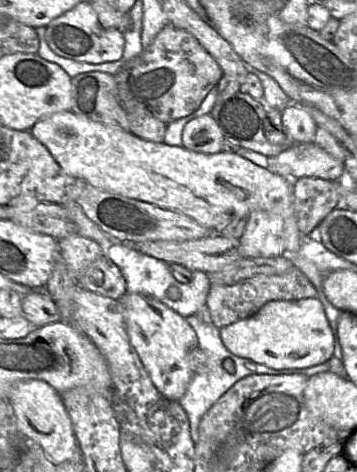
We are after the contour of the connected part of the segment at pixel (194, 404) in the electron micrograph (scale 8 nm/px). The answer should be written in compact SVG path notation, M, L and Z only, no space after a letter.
M198 314L189 316L187 320L195 330L198 346L208 358L207 371L204 373L193 374L185 394L179 400L182 408L188 416L191 438L195 443L198 441L198 427L202 417L239 380L253 374L302 374L310 377L319 372L330 372L329 361L307 368L273 369L263 364L256 363L250 359L238 357L231 353L223 344L220 337L220 329L218 327L213 325L211 322L204 321Z

